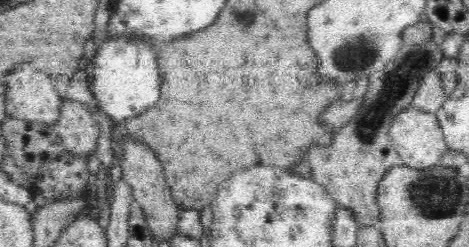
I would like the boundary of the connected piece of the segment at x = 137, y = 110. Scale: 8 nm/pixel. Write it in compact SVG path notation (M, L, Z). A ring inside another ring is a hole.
M110 36L98 47L94 59L93 93L101 109L115 124L144 113L160 97L160 73L156 47L142 38Z

